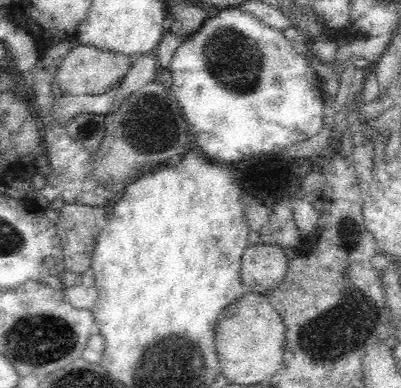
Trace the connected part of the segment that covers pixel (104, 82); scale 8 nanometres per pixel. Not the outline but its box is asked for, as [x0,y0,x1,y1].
[56,44,136,96]

